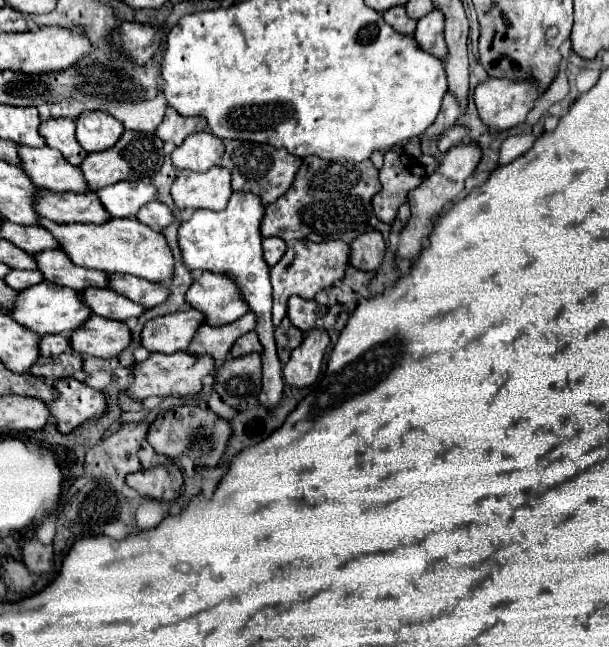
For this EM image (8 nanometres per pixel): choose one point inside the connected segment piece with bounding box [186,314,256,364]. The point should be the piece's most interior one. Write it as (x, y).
(216, 342)

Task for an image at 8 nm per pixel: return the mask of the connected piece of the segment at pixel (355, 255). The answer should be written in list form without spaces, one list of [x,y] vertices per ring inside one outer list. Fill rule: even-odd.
[[[368,230],[350,244],[350,266],[358,270],[376,270],[384,256],[384,238],[378,230]]]

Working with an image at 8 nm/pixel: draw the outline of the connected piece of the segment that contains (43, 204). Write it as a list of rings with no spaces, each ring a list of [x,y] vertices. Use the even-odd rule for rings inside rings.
[[[36,192],[36,212],[44,218],[50,218],[60,224],[72,222],[88,222],[88,224],[104,224],[110,220],[108,212],[100,204],[96,192],[72,194],[72,192]]]

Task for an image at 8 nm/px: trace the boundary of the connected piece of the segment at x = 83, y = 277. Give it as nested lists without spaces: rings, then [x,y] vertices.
[[[60,248],[34,254],[34,260],[36,260],[38,270],[42,272],[46,282],[68,286],[68,288],[74,288],[76,292],[80,292],[88,286],[94,286],[94,288],[106,288],[108,286],[108,274],[106,272],[88,270],[88,268],[80,268],[80,266],[72,264]]]

